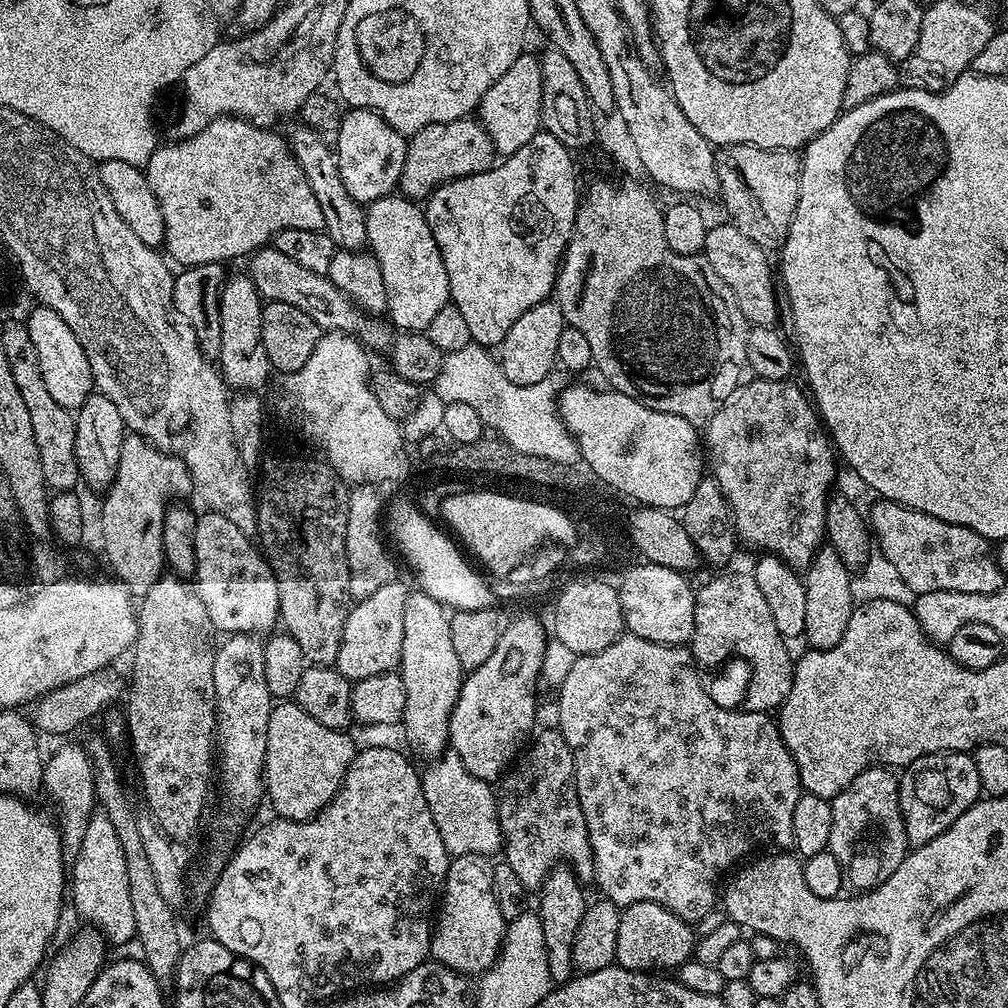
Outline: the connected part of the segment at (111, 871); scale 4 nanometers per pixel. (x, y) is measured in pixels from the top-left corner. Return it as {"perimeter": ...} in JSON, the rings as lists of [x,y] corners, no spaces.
{"perimeter":[[[96,810],[87,823],[81,849],[70,866],[70,904],[76,908],[81,921],[103,934],[109,945],[115,946],[136,939],[133,904],[130,903],[129,879],[126,878],[125,855],[118,842],[117,831],[104,811]]]}

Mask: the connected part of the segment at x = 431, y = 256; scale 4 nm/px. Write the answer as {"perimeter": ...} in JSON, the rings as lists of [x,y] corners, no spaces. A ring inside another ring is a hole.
{"perimeter":[[[393,194],[378,198],[367,205],[364,217],[367,247],[378,262],[378,266],[382,266],[382,282],[386,282],[387,319],[404,332],[424,332],[430,326],[430,321],[438,315],[438,310],[442,310],[442,306],[450,303],[446,266],[438,242],[434,242],[434,234],[430,230],[428,219],[424,217],[424,208],[417,201],[407,199],[400,194]]]}

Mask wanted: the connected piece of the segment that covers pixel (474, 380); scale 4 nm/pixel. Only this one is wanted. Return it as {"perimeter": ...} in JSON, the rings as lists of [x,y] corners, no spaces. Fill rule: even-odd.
{"perimeter":[[[473,342],[444,356],[434,381],[434,391],[445,405],[470,402],[470,406],[483,415],[485,425],[514,449],[572,466],[577,463],[575,460],[581,459],[580,448],[569,425],[565,421],[563,424],[556,413],[554,381],[549,378],[534,382],[534,386],[514,386],[514,382],[502,374],[499,359],[483,344]]]}

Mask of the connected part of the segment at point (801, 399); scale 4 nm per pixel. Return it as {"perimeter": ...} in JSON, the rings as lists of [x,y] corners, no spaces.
{"perimeter":[[[753,378],[709,418],[702,432],[702,444],[706,449],[706,464],[711,479],[722,490],[728,509],[732,511],[732,524],[736,527],[737,537],[752,548],[761,548],[761,553],[779,556],[790,567],[804,570],[826,540],[826,506],[833,491],[832,483],[836,480],[838,453],[809,393],[803,387],[800,389],[794,381],[792,378]]]}

